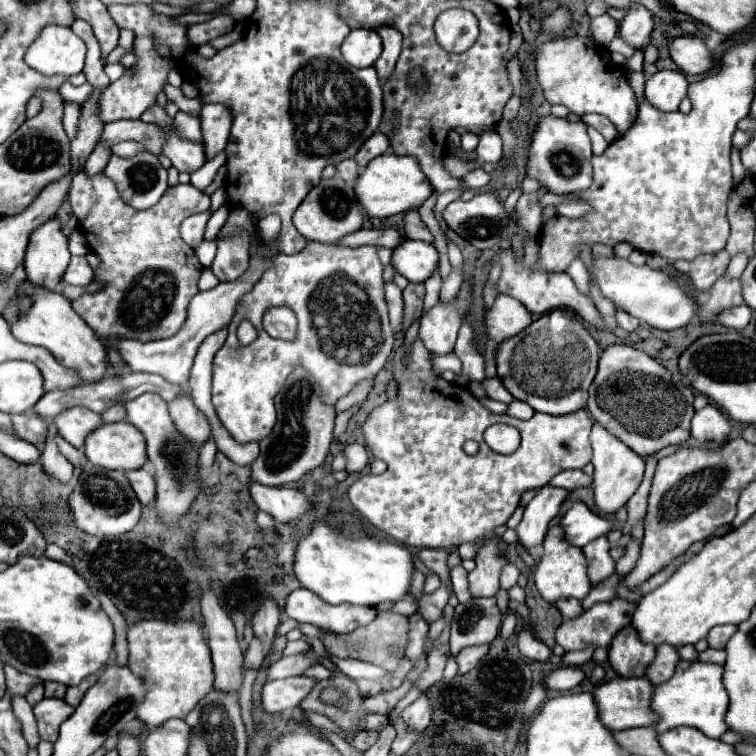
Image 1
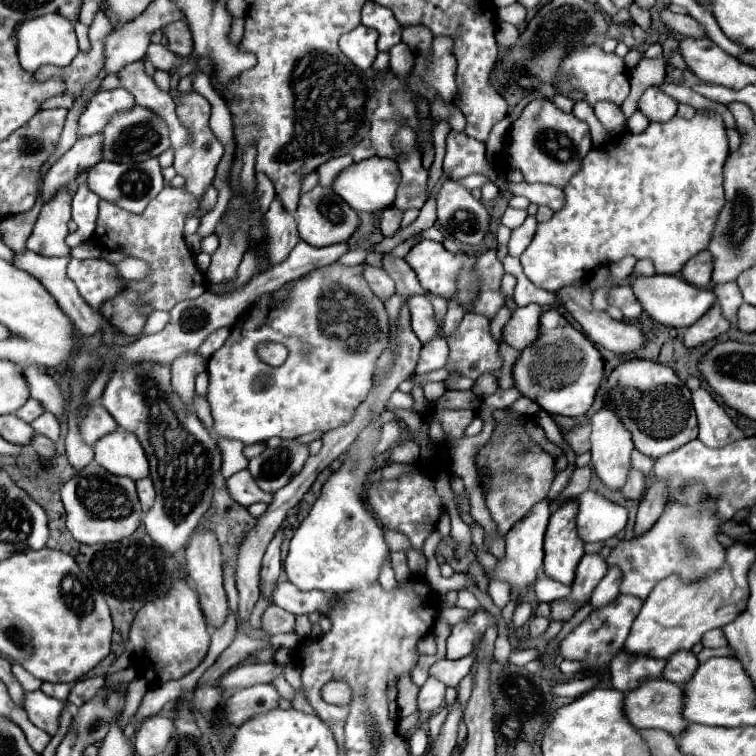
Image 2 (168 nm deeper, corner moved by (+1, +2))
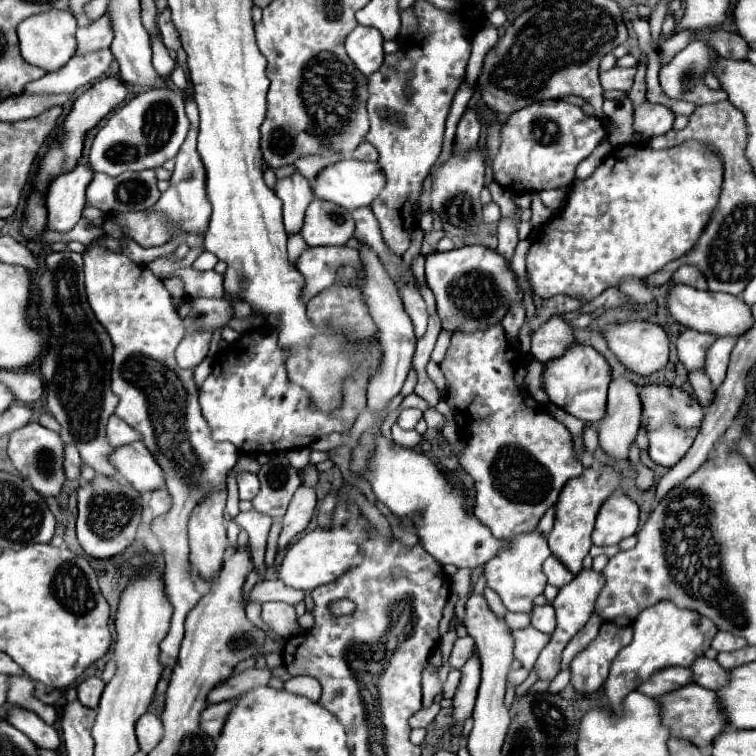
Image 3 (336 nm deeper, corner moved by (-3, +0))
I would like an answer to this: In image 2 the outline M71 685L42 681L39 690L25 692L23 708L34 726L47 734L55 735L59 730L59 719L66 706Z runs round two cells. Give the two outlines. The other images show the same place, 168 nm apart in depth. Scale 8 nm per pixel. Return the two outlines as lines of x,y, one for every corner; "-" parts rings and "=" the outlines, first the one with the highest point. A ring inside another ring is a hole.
42,681
42,685
39,690
50,696
51,698
57,698
57,700
67,701
68,695
70,695
71,685
68,683
57,683
=
41,690
25,692
23,708
28,713
28,719
47,734
55,735
59,730
59,719
65,706
65,701
51,698

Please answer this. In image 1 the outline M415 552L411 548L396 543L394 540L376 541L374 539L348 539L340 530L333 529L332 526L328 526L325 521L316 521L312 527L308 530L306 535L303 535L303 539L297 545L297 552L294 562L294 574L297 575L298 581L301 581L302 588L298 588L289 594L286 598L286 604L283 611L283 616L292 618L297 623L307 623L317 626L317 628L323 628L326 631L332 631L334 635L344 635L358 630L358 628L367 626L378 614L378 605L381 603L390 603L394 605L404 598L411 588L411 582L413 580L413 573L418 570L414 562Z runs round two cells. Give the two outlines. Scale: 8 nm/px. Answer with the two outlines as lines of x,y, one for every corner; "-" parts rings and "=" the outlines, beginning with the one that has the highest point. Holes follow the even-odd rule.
316,521
297,545
294,574
302,587
311,590
329,604
351,604
377,608
381,603
394,605
404,598
411,588
413,573
418,570
414,562
415,552
394,540
348,539
340,530
328,526
325,521
=
304,587
289,594
283,611
283,616
292,618
297,623
312,624
332,631
334,635
349,634
367,626
375,620
377,614
377,608
329,604

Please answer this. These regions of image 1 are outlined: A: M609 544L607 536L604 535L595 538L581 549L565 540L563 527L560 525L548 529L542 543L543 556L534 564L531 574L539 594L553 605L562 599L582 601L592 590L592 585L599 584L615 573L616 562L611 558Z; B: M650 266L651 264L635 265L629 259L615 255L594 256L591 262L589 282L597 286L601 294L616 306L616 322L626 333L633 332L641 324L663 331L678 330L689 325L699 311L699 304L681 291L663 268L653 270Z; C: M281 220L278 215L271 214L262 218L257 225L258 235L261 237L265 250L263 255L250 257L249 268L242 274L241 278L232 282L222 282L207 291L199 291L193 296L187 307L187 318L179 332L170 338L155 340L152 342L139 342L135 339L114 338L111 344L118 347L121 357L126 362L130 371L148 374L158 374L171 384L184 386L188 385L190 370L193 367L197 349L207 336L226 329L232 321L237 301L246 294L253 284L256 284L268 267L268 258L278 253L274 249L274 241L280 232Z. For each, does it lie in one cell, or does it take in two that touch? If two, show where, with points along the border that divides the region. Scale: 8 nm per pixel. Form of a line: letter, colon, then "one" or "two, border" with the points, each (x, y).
A: two, border (582, 549), (582, 554), (587, 562), (589, 581), (592, 584)
B: two, border (617, 309), (620, 308), (626, 311), (636, 317), (641, 323)
C: one

